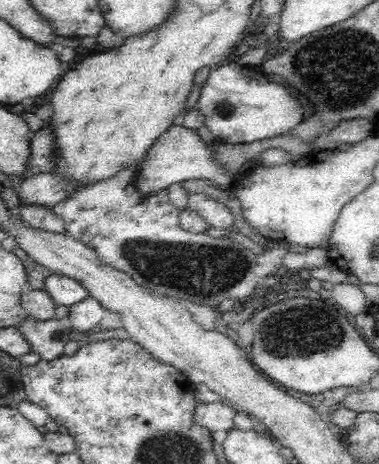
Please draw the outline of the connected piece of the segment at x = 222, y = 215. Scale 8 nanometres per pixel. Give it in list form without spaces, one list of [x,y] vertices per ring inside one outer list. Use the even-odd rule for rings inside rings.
[[[202,193],[190,194],[188,208],[198,212],[198,216],[216,230],[230,231],[233,229],[232,213],[224,205]]]

